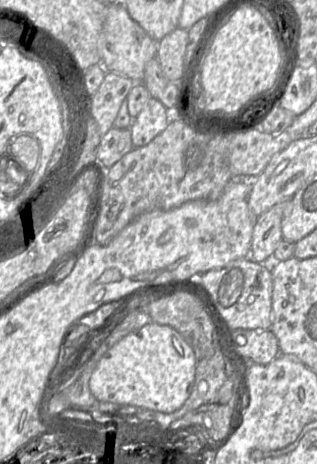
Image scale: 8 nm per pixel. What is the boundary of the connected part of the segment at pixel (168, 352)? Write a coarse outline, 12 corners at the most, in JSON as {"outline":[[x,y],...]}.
{"outline":[[150,323],[106,351],[100,402],[169,414],[188,399],[194,351]]}

